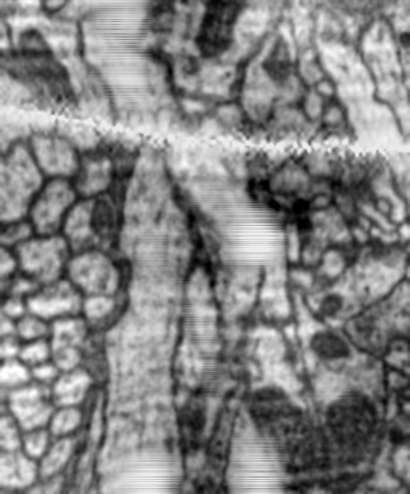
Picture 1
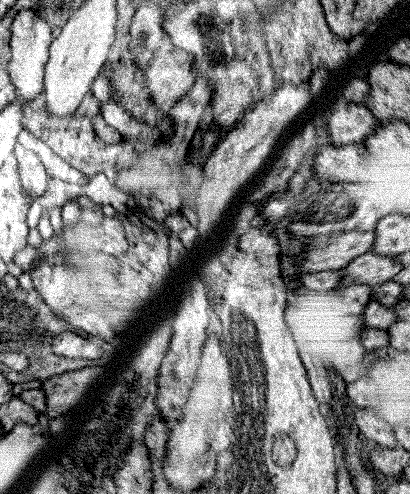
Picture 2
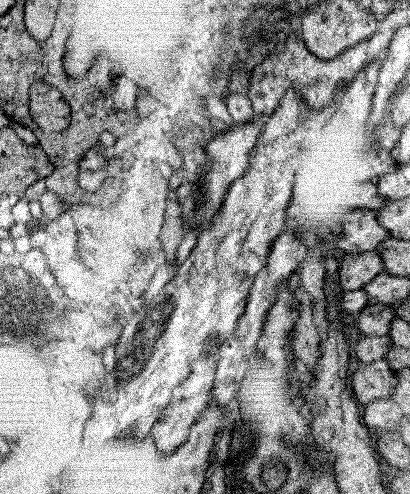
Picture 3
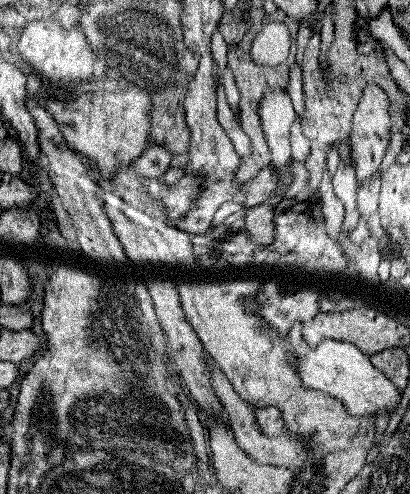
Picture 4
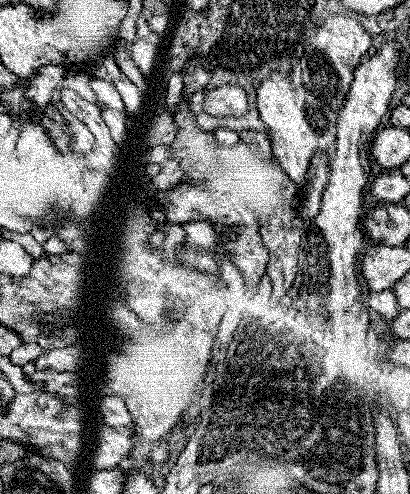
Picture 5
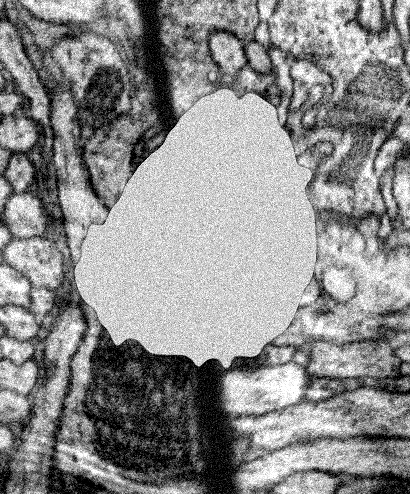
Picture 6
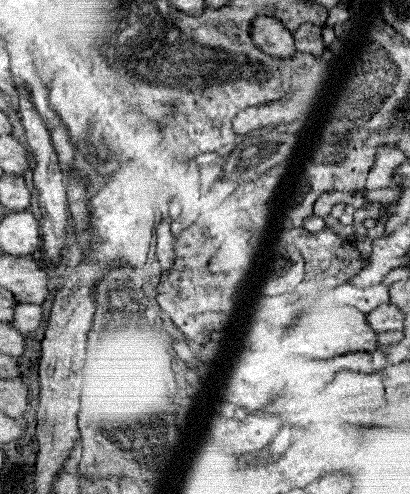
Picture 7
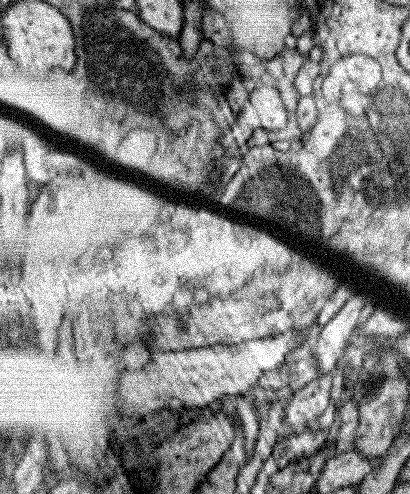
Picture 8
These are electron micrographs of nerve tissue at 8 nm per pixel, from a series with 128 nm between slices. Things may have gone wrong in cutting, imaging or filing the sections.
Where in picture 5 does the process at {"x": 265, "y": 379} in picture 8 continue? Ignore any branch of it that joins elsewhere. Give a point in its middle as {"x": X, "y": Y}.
{"x": 112, "y": 412}

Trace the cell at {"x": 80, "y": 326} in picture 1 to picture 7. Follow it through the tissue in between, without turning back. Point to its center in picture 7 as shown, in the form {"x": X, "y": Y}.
{"x": 4, "y": 339}

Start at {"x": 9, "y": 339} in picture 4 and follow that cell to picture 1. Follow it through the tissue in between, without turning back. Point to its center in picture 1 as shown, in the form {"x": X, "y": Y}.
{"x": 70, "y": 389}

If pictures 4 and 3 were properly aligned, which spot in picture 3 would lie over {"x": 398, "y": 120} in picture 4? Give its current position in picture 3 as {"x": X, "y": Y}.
{"x": 27, "y": 101}

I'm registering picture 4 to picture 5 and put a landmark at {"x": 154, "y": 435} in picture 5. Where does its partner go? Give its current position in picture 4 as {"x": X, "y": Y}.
{"x": 233, "y": 436}

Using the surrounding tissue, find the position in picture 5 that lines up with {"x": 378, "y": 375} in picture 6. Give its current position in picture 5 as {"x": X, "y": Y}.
{"x": 55, "y": 371}

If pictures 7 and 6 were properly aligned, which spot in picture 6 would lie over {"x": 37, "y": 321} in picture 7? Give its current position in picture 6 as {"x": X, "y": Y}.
{"x": 38, "y": 304}

